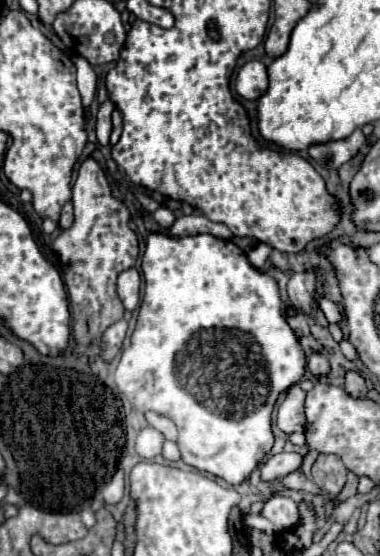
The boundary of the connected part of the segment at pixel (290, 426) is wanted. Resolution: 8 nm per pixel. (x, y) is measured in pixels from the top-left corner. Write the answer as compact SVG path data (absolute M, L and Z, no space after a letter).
M294 384L288 392L284 402L278 408L276 424L284 434L292 432L304 432L306 416L304 416L304 396L306 392L300 388L300 384Z

